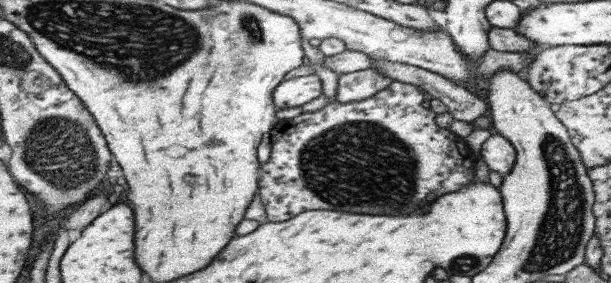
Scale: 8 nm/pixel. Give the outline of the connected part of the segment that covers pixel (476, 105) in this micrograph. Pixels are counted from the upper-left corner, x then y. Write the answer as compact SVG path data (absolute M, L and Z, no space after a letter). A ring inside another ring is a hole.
M390 60L380 61L378 70L384 72L388 78L394 78L395 81L424 87L434 98L439 98L449 106L449 111L452 112L455 120L470 123L478 117L488 115L489 106L486 100L478 98L474 93L453 83L452 79L443 74Z

